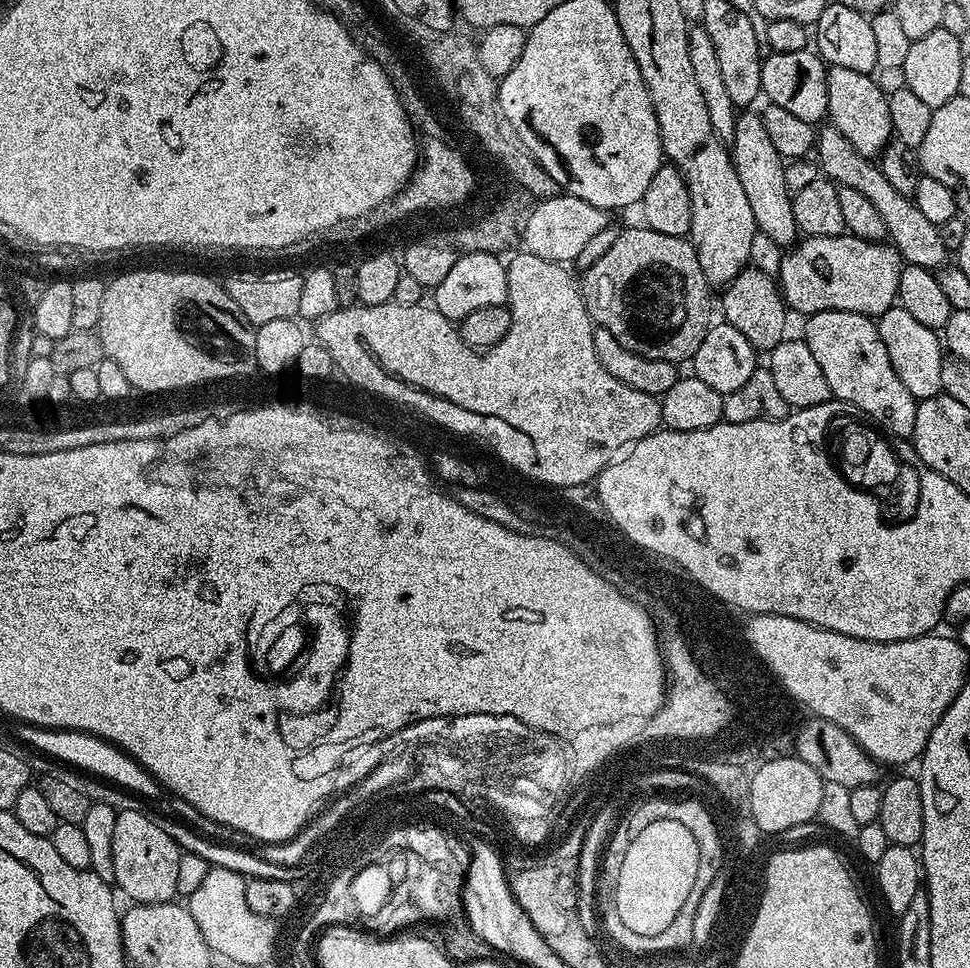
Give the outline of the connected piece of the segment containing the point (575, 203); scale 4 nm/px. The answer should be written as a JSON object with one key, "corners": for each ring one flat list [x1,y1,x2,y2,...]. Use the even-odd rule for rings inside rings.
{"corners":[[557,194,541,199,528,212,522,227,523,251,538,258,557,262,575,262,578,254,602,230,610,227,609,209,599,208,577,196],[537,204,540,204,537,206]]}

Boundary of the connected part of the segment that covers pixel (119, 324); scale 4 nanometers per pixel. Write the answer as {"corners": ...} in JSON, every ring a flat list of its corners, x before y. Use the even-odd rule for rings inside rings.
{"corners":[[152,268,149,272,128,272,117,280,109,279,102,298,102,318,98,335,104,347,105,357,122,366,122,374,126,374,133,388,141,384,144,388,162,388,166,394,175,393,178,385,188,384,188,380,204,380,211,376,233,376,235,372,243,372,247,377,253,371,256,362,256,338,253,329,238,310,238,306,234,306,230,294,226,294,223,283,219,279,211,280,200,272,163,272,160,268]]}

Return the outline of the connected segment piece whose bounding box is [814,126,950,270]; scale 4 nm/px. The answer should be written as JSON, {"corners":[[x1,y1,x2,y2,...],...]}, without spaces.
{"corners":[[824,127,819,129,814,149,815,155,820,155,818,164,823,175,840,188,862,190,862,194,870,198,870,203,877,208,878,214,882,214,882,222,886,222,887,239,899,252,904,264,939,269,945,263,943,260,950,256,950,249,942,244,939,227,934,222,930,222,930,218,926,218,922,210,918,210,913,197,898,194,898,190,894,190,890,182,886,182,886,178,880,172,880,165,875,159,858,154,858,150,854,150,854,146,850,146,850,142,842,138,837,128]]}

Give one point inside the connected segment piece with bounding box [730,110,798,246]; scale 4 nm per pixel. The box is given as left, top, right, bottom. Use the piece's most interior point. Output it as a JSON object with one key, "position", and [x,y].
{"position":[760,168]}

